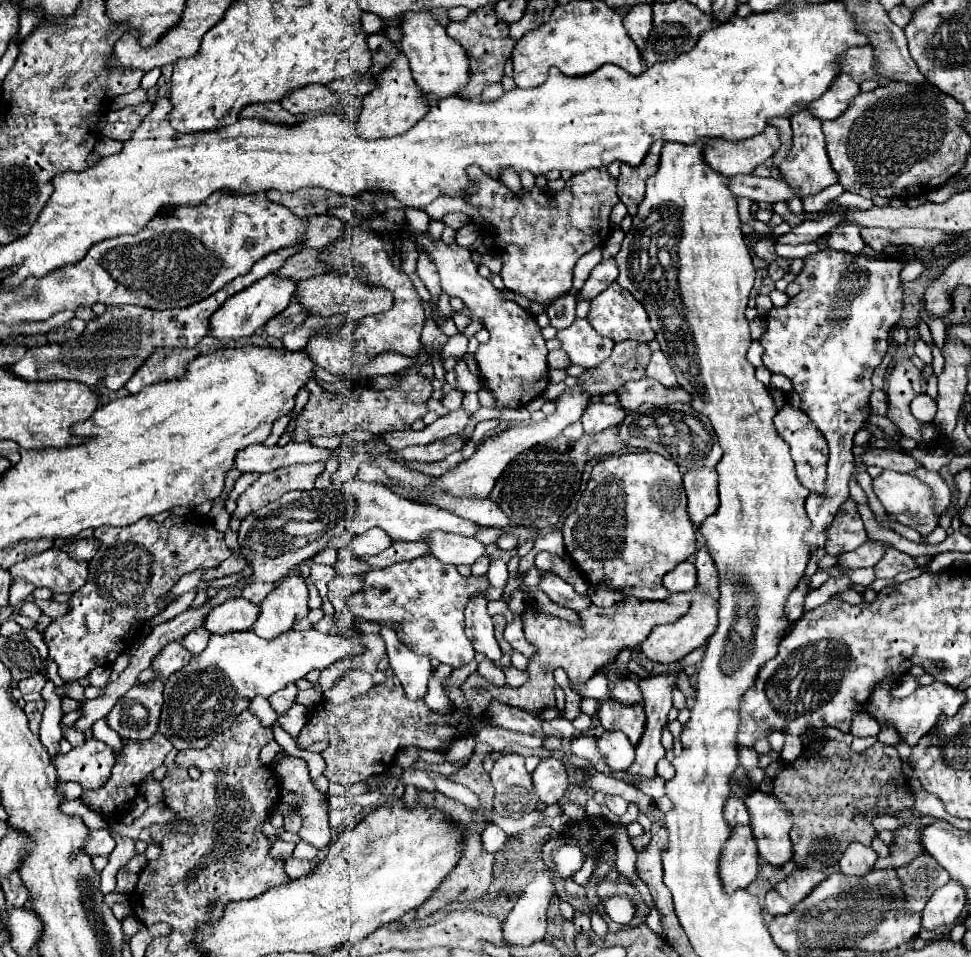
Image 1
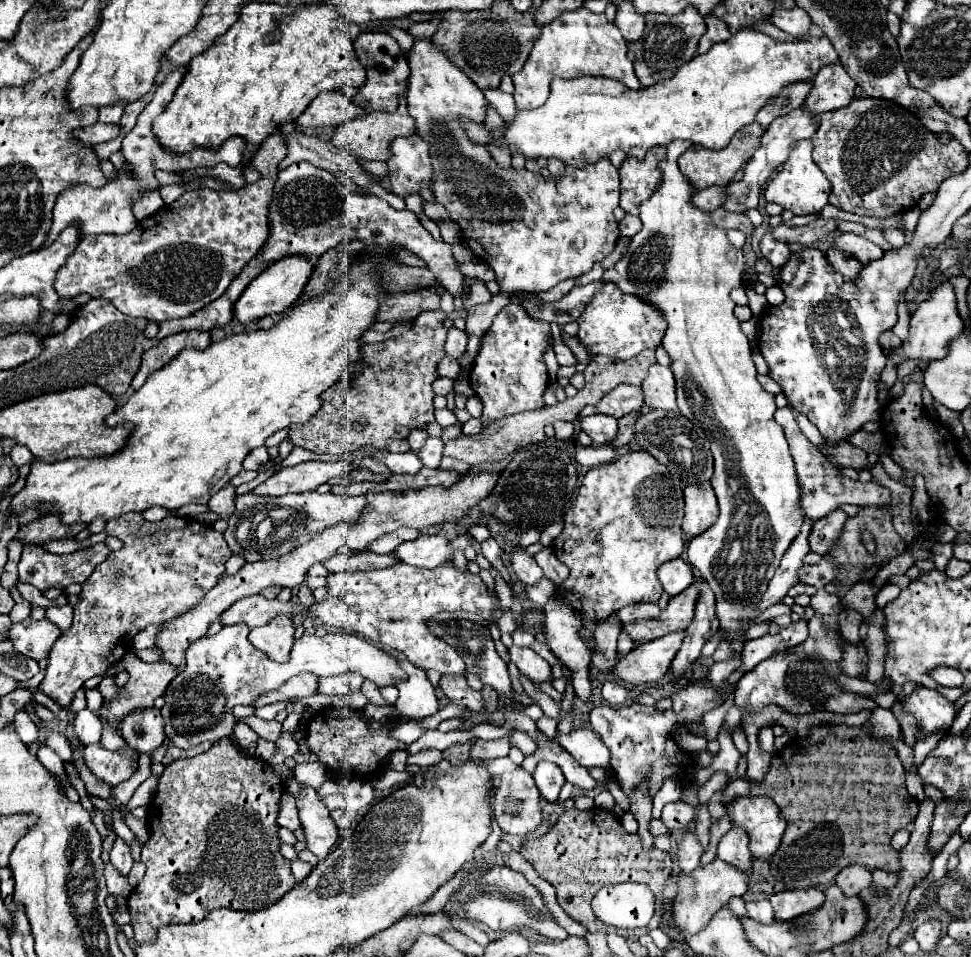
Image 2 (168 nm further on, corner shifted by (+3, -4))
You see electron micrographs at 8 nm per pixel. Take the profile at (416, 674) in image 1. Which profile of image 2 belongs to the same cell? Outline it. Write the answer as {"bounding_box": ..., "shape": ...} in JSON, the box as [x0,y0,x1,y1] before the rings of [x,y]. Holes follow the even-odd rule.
{"bounding_box":[395,658,439,720],"shape":[[[397,658],[397,662],[401,670],[407,674],[405,680],[397,680],[395,684],[399,690],[399,698],[395,702],[397,712],[407,718],[417,718],[417,720],[433,716],[439,710],[439,704],[437,704],[435,690],[425,670],[413,666],[405,658]]]}

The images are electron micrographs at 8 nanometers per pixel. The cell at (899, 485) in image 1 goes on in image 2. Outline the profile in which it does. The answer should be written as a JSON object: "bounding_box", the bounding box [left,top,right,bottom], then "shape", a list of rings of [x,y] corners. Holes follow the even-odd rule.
{"bounding_box":[775,406,893,520],"shape":[[[785,406],[781,410],[775,412],[775,420],[777,424],[783,426],[789,448],[791,448],[791,456],[795,460],[795,468],[797,468],[797,476],[801,480],[801,490],[805,492],[805,496],[801,496],[801,506],[805,512],[805,518],[811,520],[819,520],[827,514],[831,514],[833,510],[837,510],[843,504],[855,504],[861,508],[869,508],[869,506],[877,506],[877,508],[887,508],[893,502],[891,490],[885,486],[879,486],[875,482],[853,482],[845,476],[841,476],[827,458],[823,458],[823,454],[807,440],[807,436],[801,432],[797,418],[795,418],[795,410],[791,406]]]}

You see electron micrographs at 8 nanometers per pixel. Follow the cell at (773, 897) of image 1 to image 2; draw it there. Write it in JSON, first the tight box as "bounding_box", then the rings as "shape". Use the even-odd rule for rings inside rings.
{"bounding_box":[747,898,775,924],"shape":[[[767,898],[747,902],[747,916],[751,916],[753,920],[759,920],[761,924],[773,924],[775,922],[773,906],[771,906],[771,902]]]}

